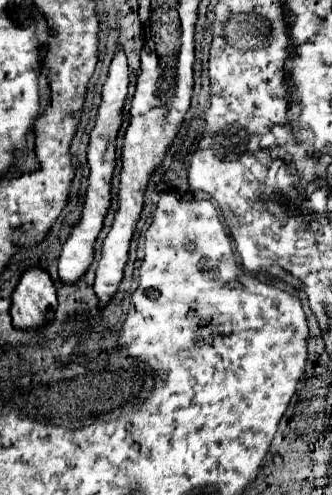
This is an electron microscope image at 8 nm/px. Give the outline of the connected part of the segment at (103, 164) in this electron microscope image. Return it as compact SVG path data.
M118 45L114 59L110 63L110 71L106 77L106 83L102 87L102 103L98 109L98 117L96 117L96 125L90 131L90 143L88 143L88 165L90 165L90 177L88 177L88 187L86 187L86 197L84 197L84 207L82 207L82 215L80 221L72 227L60 259L58 259L58 275L64 283L74 283L76 279L80 279L86 269L92 263L92 255L94 255L94 241L102 229L102 221L104 215L110 207L110 181L112 181L112 171L116 165L116 151L114 151L114 141L118 135L118 129L122 125L122 107L124 107L124 99L128 93L128 63L126 63L126 55L122 45Z

